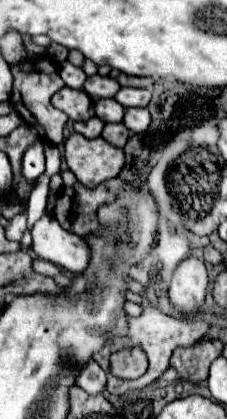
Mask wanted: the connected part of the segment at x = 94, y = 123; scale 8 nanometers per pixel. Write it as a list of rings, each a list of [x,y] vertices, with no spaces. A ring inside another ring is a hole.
[[[91,117],[89,121],[75,121],[75,131],[77,133],[81,133],[81,135],[85,135],[87,139],[95,139],[95,137],[99,137],[101,135],[101,131],[103,131],[103,121],[99,119],[99,117]]]

